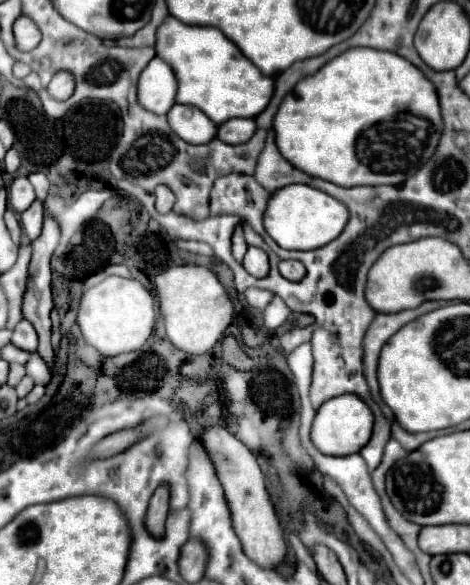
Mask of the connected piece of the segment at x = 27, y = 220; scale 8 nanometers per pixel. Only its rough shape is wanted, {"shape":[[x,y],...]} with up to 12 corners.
{"shape":[[35,200],[23,214],[21,226],[29,240],[41,234],[43,204]]}

